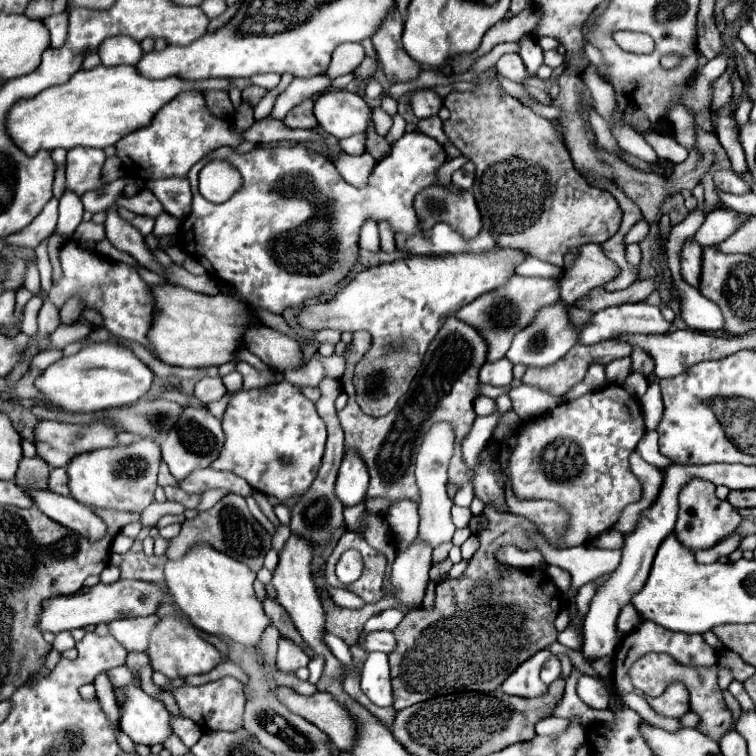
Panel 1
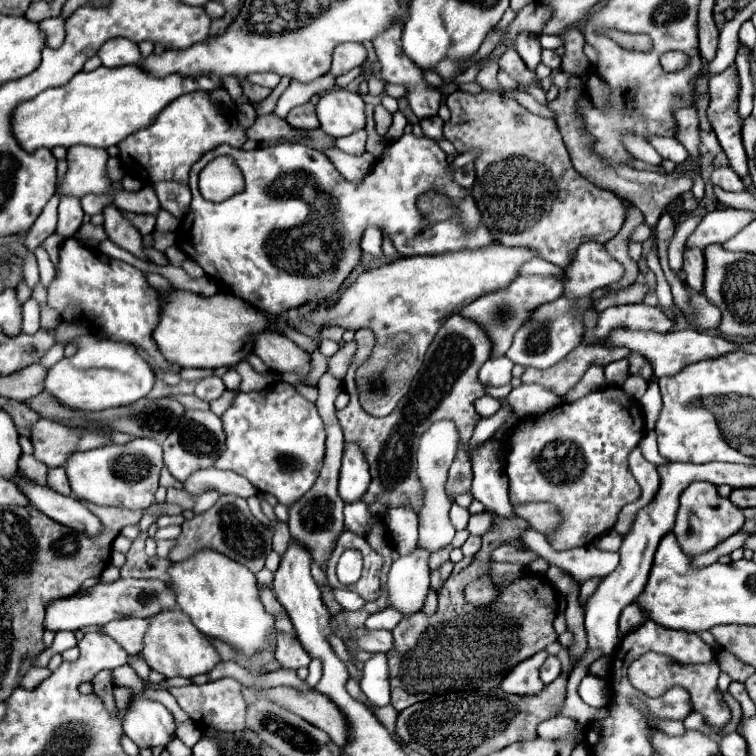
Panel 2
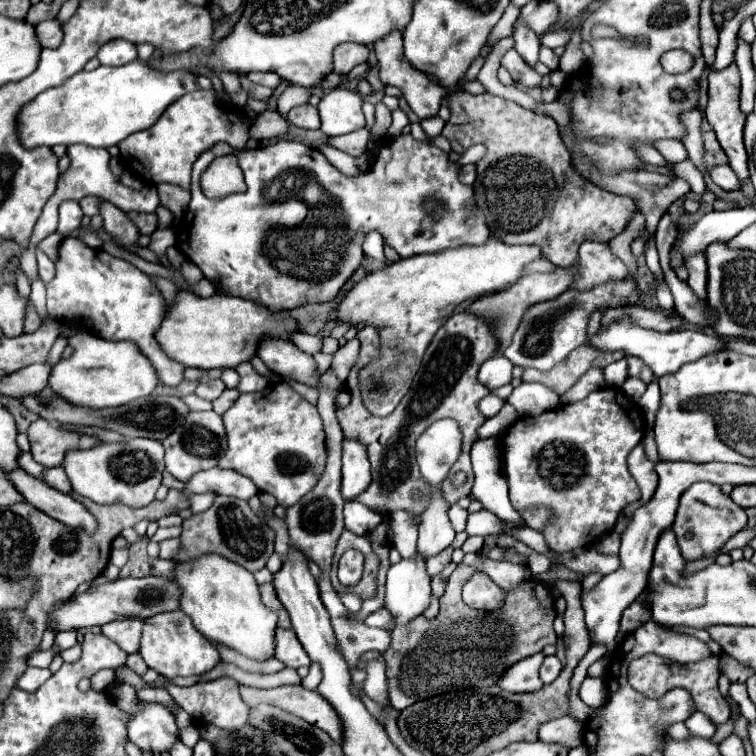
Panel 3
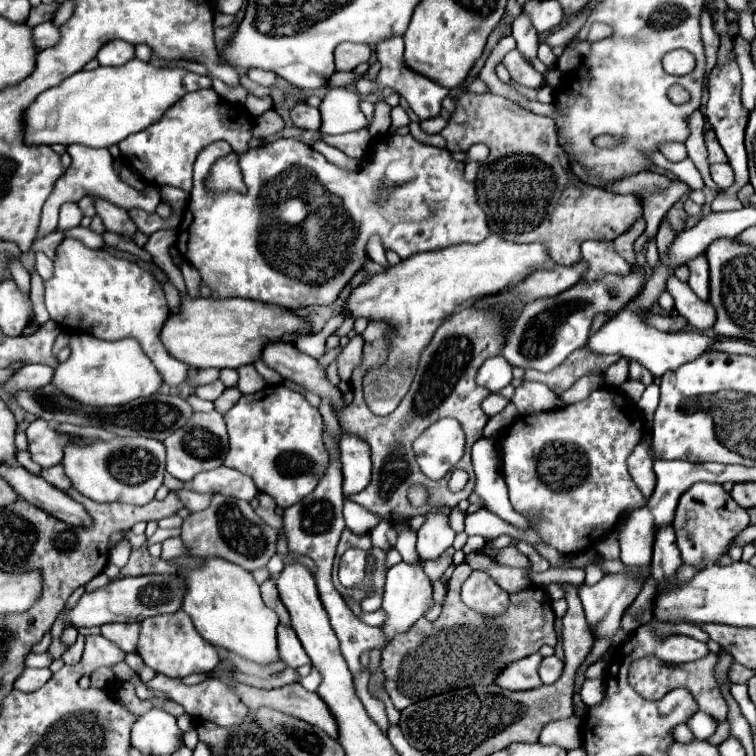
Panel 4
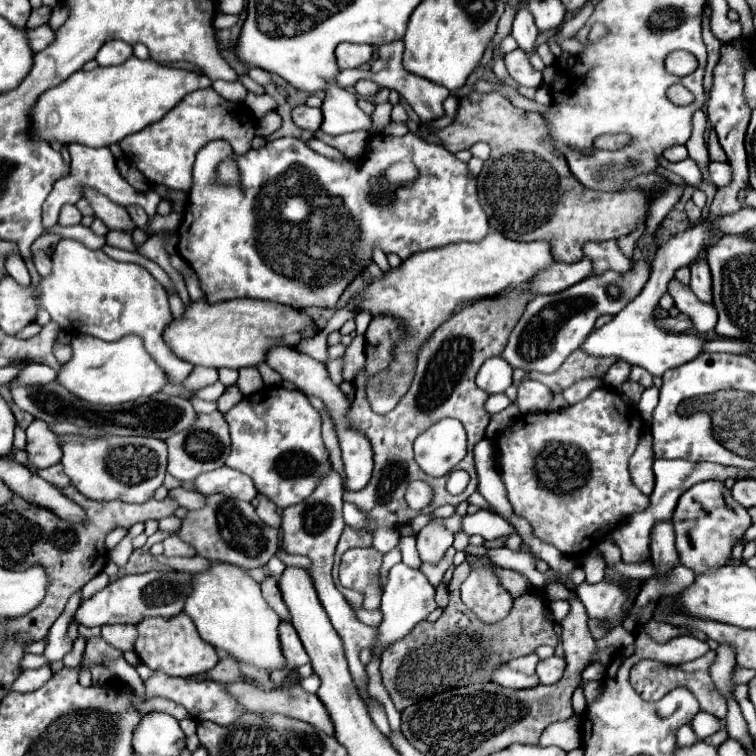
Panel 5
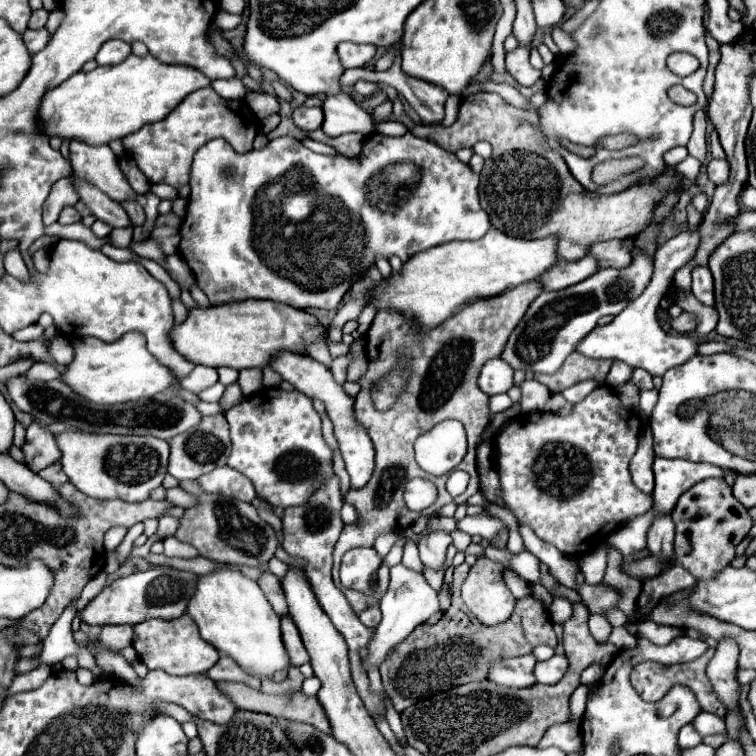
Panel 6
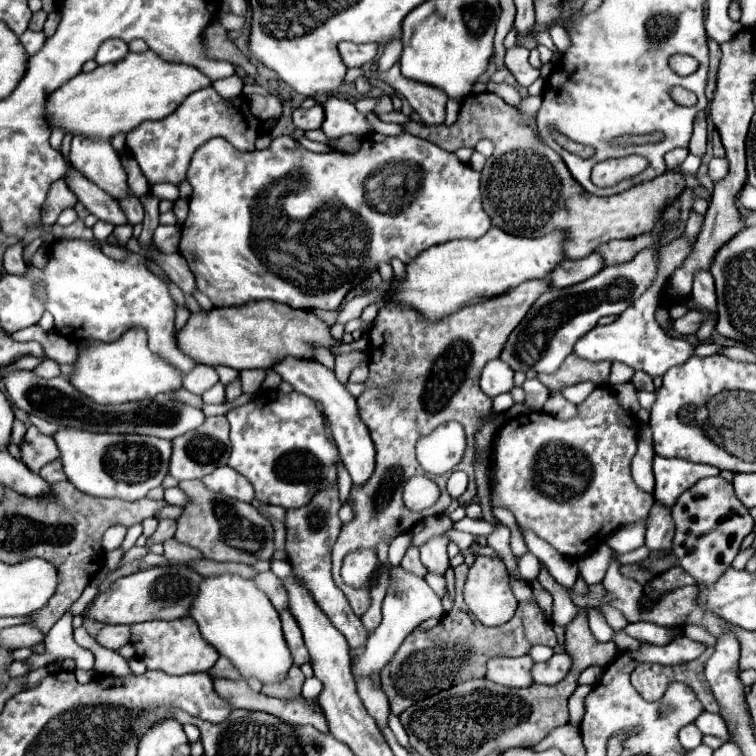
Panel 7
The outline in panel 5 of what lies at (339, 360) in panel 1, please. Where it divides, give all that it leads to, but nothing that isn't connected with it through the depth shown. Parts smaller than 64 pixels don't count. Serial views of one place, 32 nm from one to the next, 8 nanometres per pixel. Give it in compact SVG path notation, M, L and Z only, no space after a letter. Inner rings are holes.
M354 336L350 346L346 348L344 356L342 356L342 374L344 380L354 380L354 374L364 366L364 338L362 336Z

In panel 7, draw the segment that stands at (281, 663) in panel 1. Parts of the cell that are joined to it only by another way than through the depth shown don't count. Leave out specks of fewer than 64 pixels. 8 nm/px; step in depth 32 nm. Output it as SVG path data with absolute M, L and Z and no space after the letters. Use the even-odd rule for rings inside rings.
M286 610L280 614L282 618L282 630L284 630L284 638L286 638L286 644L290 648L290 654L292 654L292 660L296 666L302 666L308 662L308 650L304 646L304 640L302 640L302 632L296 624L296 620L292 618L292 614Z

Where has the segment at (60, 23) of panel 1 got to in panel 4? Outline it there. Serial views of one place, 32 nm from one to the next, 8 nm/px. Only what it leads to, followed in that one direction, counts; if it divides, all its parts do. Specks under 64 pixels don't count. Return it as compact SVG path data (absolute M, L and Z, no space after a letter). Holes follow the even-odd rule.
M42 22L34 28L34 44L44 50L56 46L60 40L60 28L54 22Z

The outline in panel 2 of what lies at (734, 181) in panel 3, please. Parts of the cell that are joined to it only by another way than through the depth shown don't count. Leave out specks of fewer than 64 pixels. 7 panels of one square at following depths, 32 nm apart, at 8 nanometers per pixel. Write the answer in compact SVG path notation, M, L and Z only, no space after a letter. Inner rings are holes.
M716 168L712 172L712 184L720 186L722 190L728 190L728 192L744 192L746 190L742 178L736 176L736 172L732 172L732 168Z

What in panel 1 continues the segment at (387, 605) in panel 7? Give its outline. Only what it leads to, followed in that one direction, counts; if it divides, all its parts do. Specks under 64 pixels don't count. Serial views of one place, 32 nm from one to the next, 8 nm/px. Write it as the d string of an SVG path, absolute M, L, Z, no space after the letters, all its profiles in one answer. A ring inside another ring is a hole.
M414 540L406 550L398 552L392 564L392 584L400 588L402 604L418 606L428 584L428 570L432 566L432 546L424 540Z

